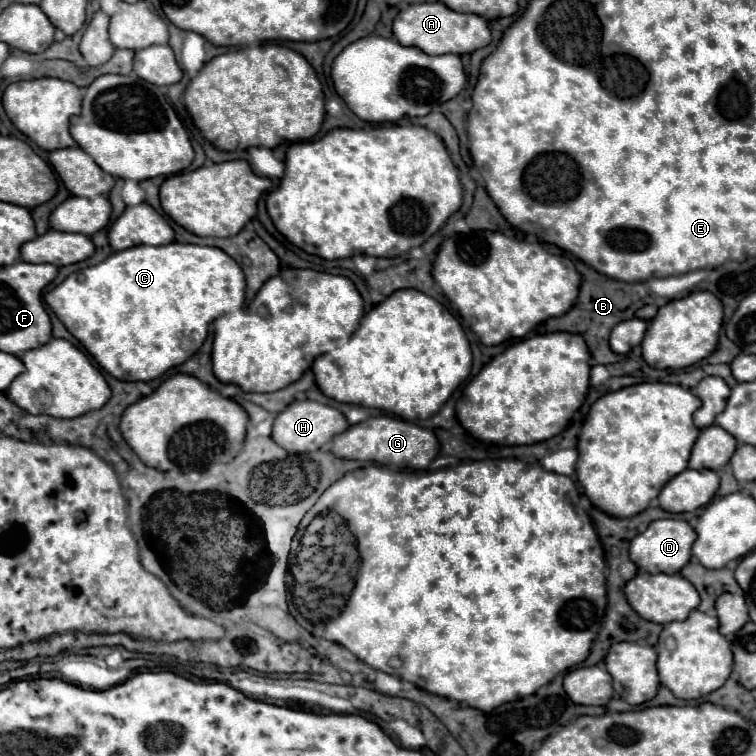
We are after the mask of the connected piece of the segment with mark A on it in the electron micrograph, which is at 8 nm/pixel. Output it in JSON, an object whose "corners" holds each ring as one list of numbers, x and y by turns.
{"corners":[[430,2,430,4,410,4,406,10,402,10,394,20,394,38,400,44,422,48,426,54,472,54,478,48,484,48,490,44,490,30,488,22,482,16,476,14,460,14,450,8,446,8,442,2]]}

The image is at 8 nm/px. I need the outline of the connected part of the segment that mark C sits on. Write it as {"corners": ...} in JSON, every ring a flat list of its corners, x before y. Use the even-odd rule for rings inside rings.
{"corners":[[172,242,172,244,166,244,166,246,134,246,134,248,128,248,128,250,112,252,104,262,100,262,96,266,90,266,90,268,84,268,80,272,72,272,60,286,56,286,50,292,46,292,44,300,52,308,52,312,64,322,66,330,84,344,84,348,94,356,94,360,108,374,112,374,118,380,126,380,126,382,136,382,136,380,148,382,148,380,154,380,154,378,162,376,166,370,170,370,170,368,174,368,174,366,184,364,186,360,190,360,200,350,200,346,204,344,204,340,208,336,210,322,218,314,236,312,236,310,240,310,244,306,244,290,246,290,244,274,240,270,240,266,226,252,222,252,220,248,214,248,214,246,198,246,198,244]]}

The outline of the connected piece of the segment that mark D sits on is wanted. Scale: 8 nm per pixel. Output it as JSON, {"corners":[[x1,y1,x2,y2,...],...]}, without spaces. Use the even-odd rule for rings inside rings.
{"corners":[[654,520,642,534,638,534,630,542,630,558,644,572,662,572,662,574,678,574,690,560,692,544,696,540,694,528,684,520]]}

